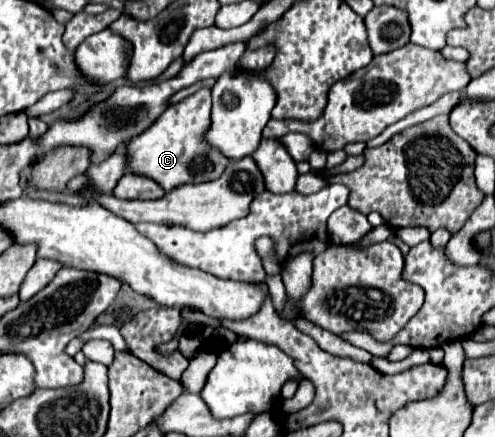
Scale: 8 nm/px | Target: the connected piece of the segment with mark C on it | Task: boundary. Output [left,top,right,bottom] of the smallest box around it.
[128,89,230,191]

